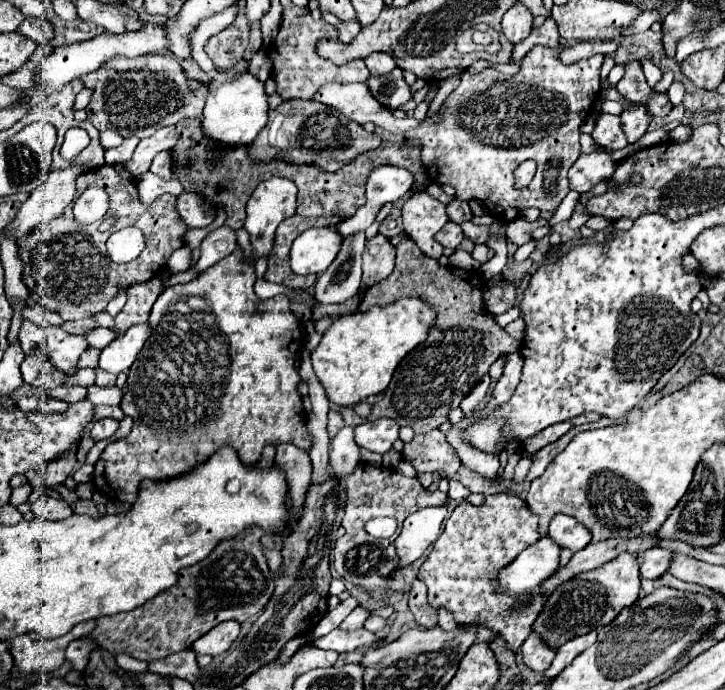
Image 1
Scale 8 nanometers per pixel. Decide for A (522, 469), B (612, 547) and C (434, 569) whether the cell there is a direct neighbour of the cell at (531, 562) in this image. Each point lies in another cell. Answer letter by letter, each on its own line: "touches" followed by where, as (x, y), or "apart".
A: apart
B: touches (549, 576)
C: touches (507, 564)

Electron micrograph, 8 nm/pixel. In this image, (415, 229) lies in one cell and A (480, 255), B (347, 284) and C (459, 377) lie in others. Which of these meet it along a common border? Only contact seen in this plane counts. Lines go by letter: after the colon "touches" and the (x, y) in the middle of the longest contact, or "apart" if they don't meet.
A: apart
B: apart
C: touches (421, 250)

